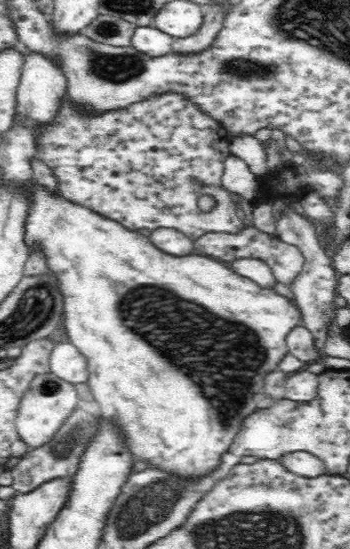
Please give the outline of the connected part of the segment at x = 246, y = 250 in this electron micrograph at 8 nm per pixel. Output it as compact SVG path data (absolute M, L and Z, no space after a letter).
M247 226L243 231L236 234L226 233L203 233L201 237L193 240L194 248L203 251L205 256L213 255L217 260L233 261L233 259L241 259L241 257L249 257L253 259L262 259L271 267L275 279L287 285L304 264L304 257L301 250L290 243L281 241L277 236L268 235L255 228L255 226Z

